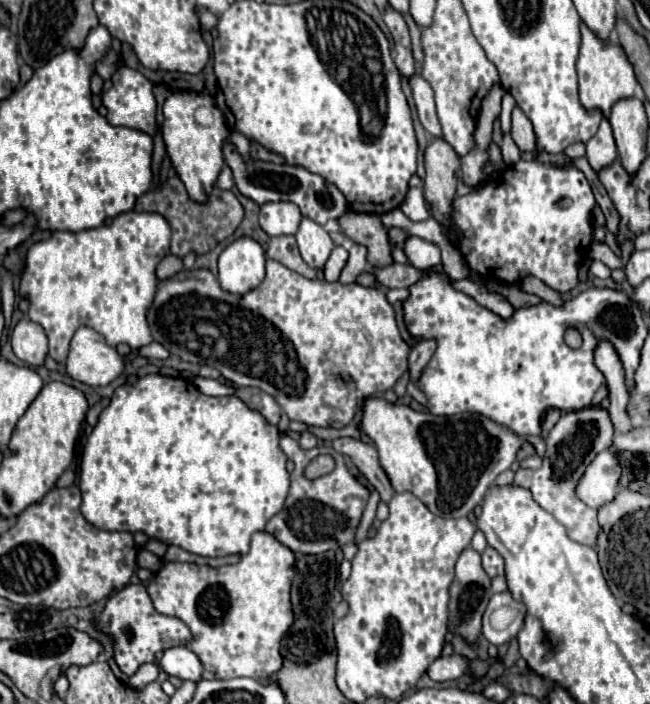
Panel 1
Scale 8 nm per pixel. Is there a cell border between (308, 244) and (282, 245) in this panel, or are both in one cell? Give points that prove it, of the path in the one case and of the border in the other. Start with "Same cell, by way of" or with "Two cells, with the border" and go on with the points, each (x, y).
Two cells, with the border (295, 235), (296, 243), (298, 244), (300, 255), (303, 257), (303, 260), (307, 264), (309, 264), (311, 268), (316, 269)

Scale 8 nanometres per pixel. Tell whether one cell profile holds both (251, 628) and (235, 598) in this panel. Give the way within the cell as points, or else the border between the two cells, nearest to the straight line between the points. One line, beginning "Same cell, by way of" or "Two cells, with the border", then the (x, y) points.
Same cell, by way of (235, 618)

